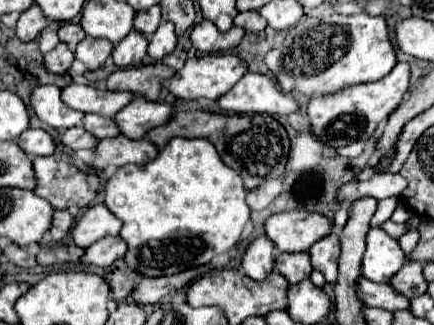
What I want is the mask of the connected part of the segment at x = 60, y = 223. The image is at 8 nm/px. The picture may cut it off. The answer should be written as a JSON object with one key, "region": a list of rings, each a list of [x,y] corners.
{"region":[[[55,210],[53,222],[51,222],[51,230],[49,230],[53,240],[61,240],[69,232],[71,224],[73,224],[73,216],[67,210]]]}

